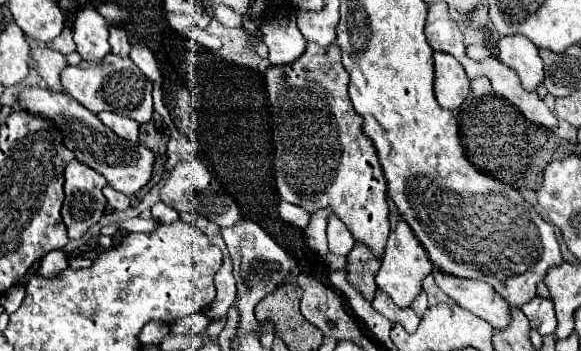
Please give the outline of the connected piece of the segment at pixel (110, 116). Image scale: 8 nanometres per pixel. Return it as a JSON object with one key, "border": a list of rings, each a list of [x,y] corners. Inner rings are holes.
{"border":[[[100,112],[98,118],[102,120],[102,124],[106,124],[118,136],[122,136],[126,140],[138,140],[138,128],[140,128],[138,122],[124,118],[124,116],[118,116],[114,112]]]}

